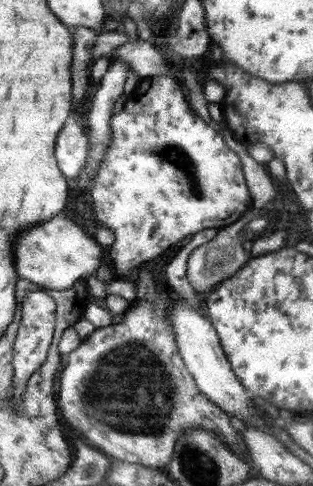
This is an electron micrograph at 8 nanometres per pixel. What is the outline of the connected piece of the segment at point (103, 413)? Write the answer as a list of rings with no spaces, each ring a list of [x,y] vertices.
[[[165,288],[160,293],[156,292],[156,295],[155,299],[134,299],[124,313],[123,323],[118,326],[96,328],[68,354],[68,362],[60,375],[60,391],[57,399],[60,415],[66,417],[66,421],[74,429],[82,431],[84,437],[88,437],[86,439],[88,445],[98,447],[100,452],[113,458],[114,461],[166,469],[167,463],[172,459],[176,440],[192,428],[204,428],[216,434],[230,451],[245,462],[249,462],[241,432],[232,426],[230,417],[224,410],[213,404],[197,389],[194,378],[186,369],[179,354],[170,323],[171,309],[176,303],[174,293]]]

